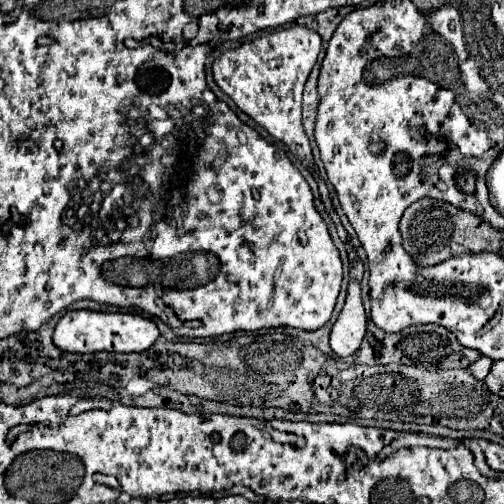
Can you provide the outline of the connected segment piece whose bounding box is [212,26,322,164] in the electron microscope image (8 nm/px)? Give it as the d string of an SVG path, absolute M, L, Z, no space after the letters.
M302 26L278 30L242 46L224 52L212 64L214 80L226 92L236 106L246 112L258 126L262 126L272 138L286 144L288 150L302 162L312 164L310 142L302 128L302 88L322 48L322 38Z

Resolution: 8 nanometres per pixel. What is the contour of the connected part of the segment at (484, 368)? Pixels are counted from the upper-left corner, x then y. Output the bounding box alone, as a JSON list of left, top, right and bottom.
[468,356,492,380]

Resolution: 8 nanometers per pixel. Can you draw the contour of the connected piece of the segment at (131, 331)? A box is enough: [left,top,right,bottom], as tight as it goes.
[54,310,158,352]

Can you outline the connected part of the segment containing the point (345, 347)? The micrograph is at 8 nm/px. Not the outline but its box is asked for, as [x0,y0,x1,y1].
[330,288,366,352]

